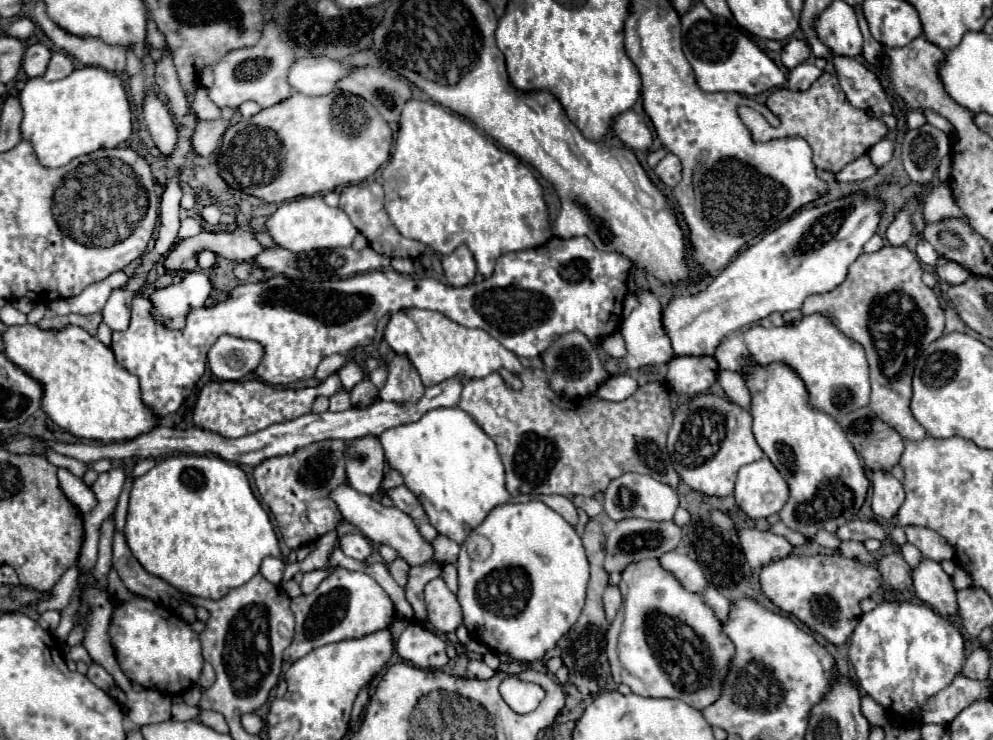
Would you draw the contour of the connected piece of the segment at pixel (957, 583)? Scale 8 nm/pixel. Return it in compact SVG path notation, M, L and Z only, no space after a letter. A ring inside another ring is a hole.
M956 565L956 571L952 575L952 581L954 581L954 587L956 589L966 589L972 585L972 579L968 577L968 573L964 569L960 569L960 565Z

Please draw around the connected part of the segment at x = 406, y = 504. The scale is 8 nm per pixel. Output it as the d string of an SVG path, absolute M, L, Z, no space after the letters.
M396 487L396 489L390 489L390 499L394 501L394 505L398 509L402 509L404 513L408 513L412 519L422 519L424 517L424 509L420 505L420 501L416 499L416 495L408 489L408 487Z

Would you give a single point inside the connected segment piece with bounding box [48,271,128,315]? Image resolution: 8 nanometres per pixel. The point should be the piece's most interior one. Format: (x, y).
(92, 298)

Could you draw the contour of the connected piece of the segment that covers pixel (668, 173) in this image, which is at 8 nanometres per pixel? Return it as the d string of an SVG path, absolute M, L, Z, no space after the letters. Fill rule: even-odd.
M668 153L654 169L656 177L666 185L666 187L674 187L678 181L680 181L680 171L682 171L682 165L680 165L680 159L672 153Z

